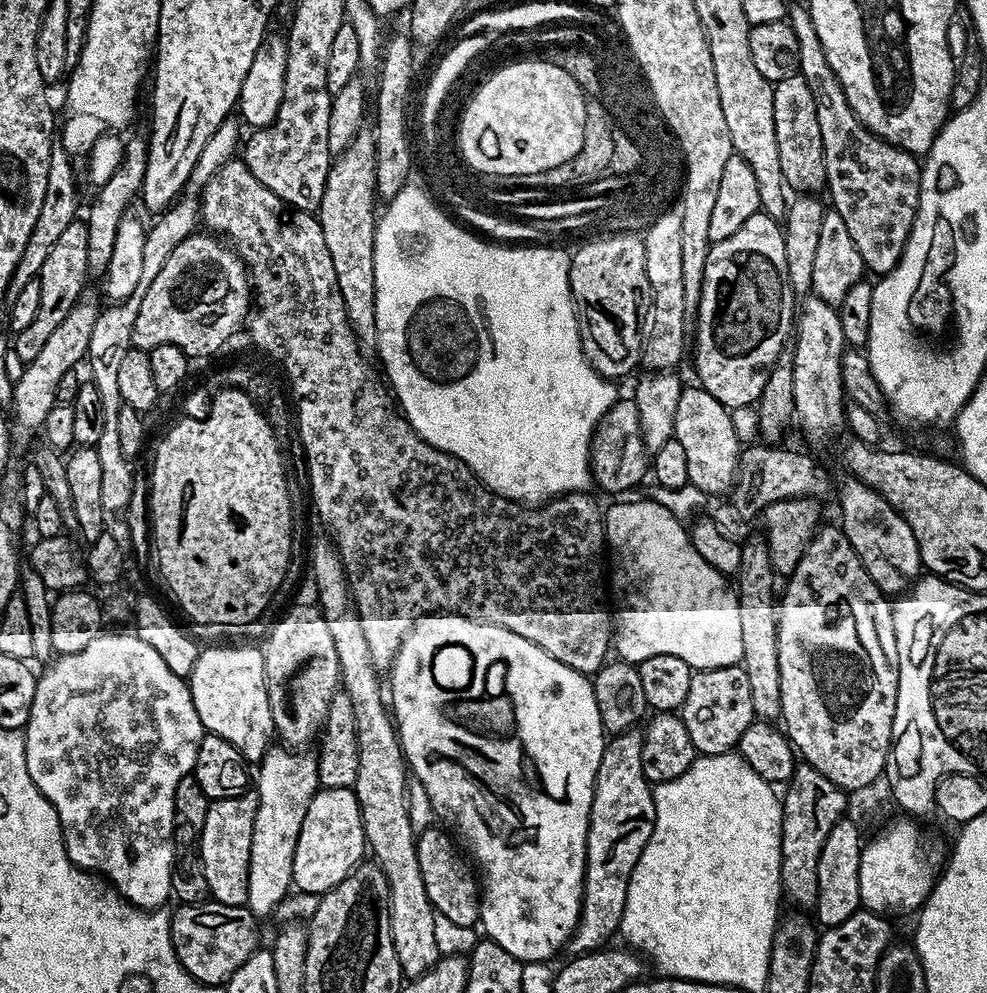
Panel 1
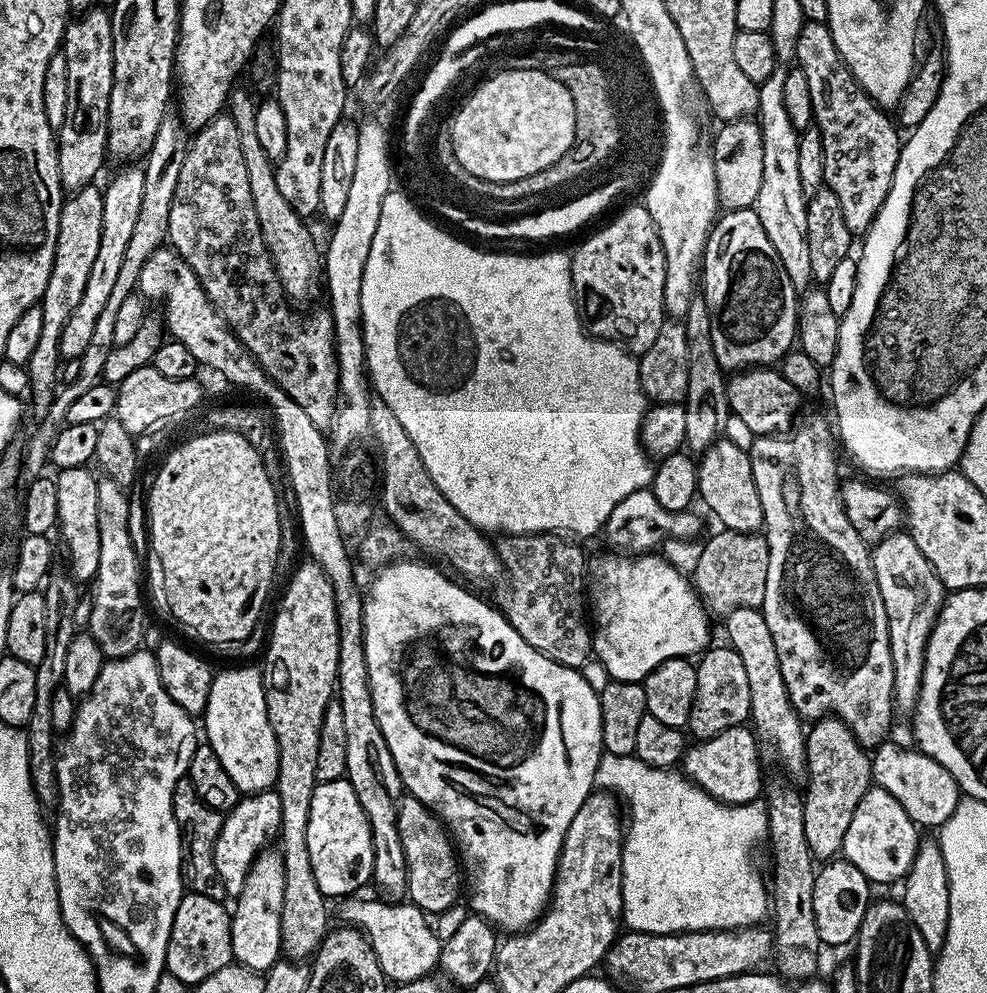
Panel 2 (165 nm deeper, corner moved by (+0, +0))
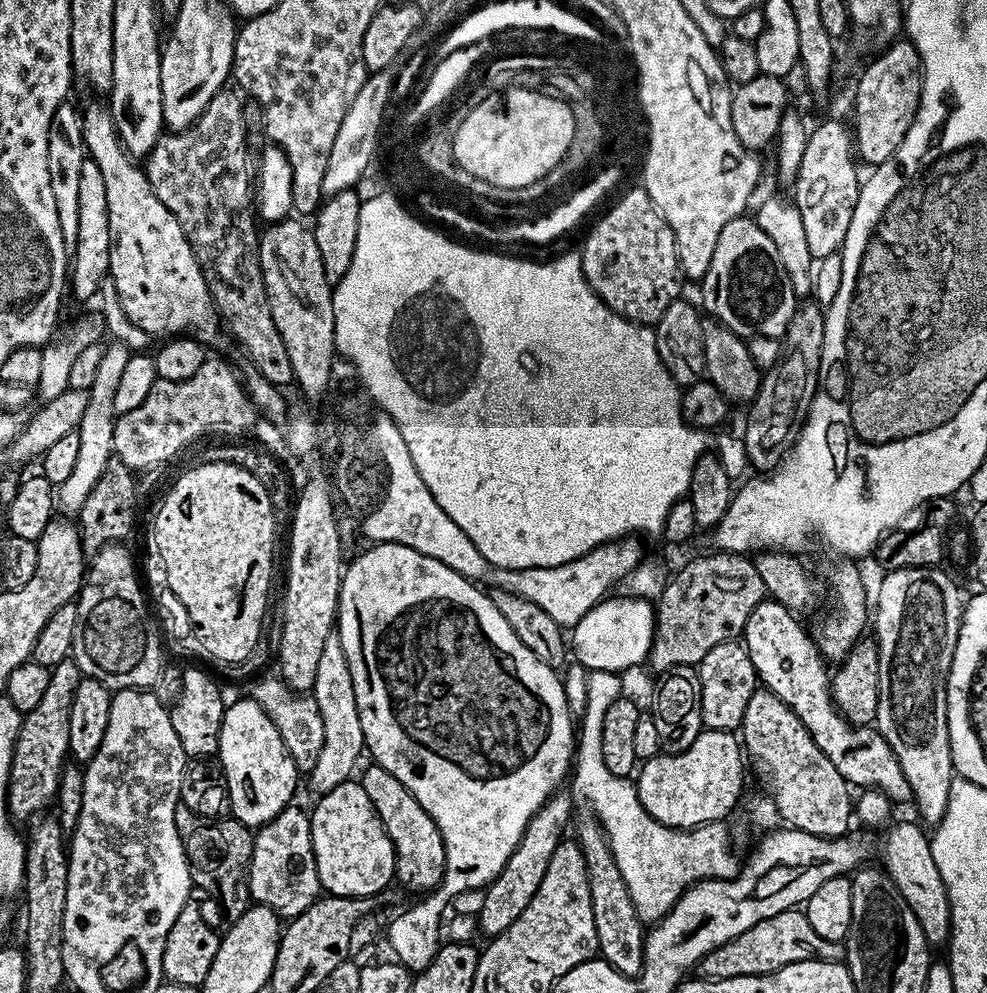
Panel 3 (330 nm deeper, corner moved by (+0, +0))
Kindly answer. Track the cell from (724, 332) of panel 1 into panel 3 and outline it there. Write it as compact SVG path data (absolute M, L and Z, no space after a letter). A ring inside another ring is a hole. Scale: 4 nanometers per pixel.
M747 215L735 216L722 226L722 234L718 234L718 246L714 246L714 258L710 258L710 270L706 270L702 287L703 311L717 324L724 325L741 338L783 337L798 307L798 298L782 266L782 258L778 258L778 250L774 250L774 242L770 242L755 219Z

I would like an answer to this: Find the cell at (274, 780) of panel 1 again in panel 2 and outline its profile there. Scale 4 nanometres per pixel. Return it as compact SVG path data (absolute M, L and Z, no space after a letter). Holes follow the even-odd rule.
M262 850L254 858L246 874L246 882L239 896L235 897L236 909L231 909L232 955L231 959L244 968L261 974L279 959L280 915L282 914L282 890L286 890L284 859L278 850Z

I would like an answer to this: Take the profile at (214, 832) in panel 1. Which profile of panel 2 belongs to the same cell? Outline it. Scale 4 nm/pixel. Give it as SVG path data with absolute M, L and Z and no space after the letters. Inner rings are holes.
M275 790L245 795L224 816L222 830L218 834L218 842L214 846L214 866L225 893L229 897L239 896L254 858L267 845L264 843L271 836L273 839L279 833L281 818L282 802Z

